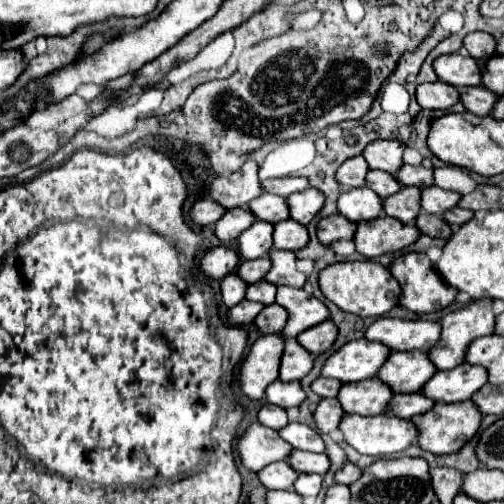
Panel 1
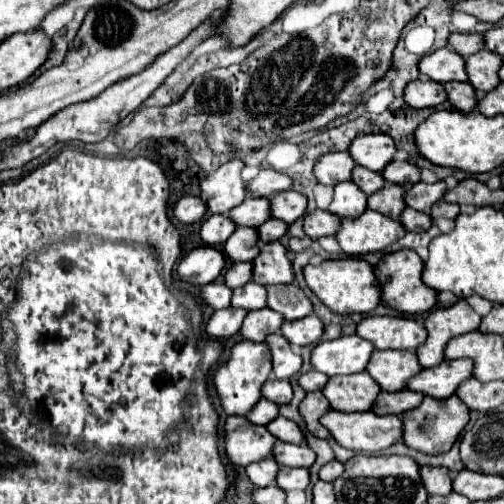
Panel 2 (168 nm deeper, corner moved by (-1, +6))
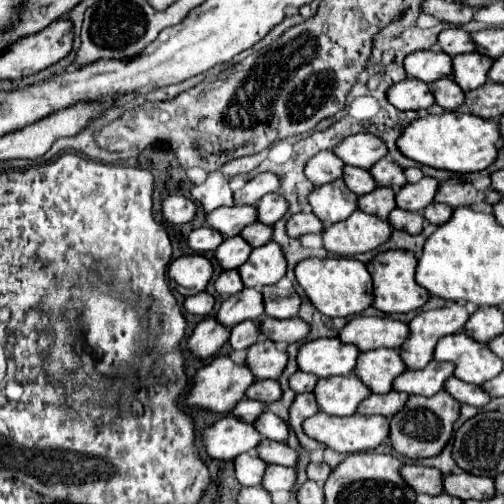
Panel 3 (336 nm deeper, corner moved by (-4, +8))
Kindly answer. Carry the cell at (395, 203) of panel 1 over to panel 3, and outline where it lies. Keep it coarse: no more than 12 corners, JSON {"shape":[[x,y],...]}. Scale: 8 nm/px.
{"shape":[[378,186],[360,196],[358,208],[388,220],[396,208],[392,188]]}

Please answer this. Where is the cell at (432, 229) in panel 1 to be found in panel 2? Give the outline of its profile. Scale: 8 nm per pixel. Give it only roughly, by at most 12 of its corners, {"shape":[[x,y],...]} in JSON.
{"shape":[[413,208],[401,212],[399,222],[409,232],[425,232],[429,214]]}

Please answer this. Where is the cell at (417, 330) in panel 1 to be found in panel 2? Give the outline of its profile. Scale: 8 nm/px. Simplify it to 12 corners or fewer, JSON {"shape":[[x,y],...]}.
{"shape":[[369,316],[357,336],[377,350],[415,350],[425,342],[417,320]]}

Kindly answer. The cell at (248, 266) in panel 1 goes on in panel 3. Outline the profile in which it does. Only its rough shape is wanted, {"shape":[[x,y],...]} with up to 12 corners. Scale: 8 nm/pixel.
{"shape":[[224,270],[216,280],[222,296],[244,288],[238,270]]}

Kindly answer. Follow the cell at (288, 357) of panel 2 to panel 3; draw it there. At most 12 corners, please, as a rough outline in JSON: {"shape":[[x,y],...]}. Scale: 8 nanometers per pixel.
{"shape":[[272,340],[248,348],[246,364],[256,378],[276,380],[288,354]]}

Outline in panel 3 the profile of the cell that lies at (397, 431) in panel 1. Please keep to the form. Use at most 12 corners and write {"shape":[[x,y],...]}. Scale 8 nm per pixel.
{"shape":[[316,412],[304,430],[336,452],[386,442],[386,416]]}

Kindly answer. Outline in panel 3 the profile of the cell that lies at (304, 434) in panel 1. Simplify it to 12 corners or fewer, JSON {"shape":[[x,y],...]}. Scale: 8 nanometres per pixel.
{"shape":[[270,410],[254,422],[264,438],[286,442],[288,424]]}

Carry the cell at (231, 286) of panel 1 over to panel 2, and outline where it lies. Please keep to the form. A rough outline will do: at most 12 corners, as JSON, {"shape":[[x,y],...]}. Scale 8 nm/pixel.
{"shape":[[223,284],[201,288],[203,304],[229,308],[231,290]]}

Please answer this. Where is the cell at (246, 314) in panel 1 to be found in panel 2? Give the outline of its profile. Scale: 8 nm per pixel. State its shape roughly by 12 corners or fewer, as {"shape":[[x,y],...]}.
{"shape":[[215,310],[205,332],[227,340],[239,332],[245,310]]}

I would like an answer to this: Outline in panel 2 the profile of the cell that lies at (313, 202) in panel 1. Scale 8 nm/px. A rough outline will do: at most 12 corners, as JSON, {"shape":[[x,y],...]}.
{"shape":[[295,190],[269,198],[271,218],[293,224],[305,214],[305,198]]}

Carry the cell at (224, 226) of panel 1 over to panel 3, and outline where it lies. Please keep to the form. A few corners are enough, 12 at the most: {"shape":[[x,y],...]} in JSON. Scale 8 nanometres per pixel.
{"shape":[[200,226],[188,236],[196,254],[214,252],[224,236],[214,228]]}

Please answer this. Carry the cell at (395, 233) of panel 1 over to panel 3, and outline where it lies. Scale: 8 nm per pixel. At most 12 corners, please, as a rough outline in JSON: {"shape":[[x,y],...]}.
{"shape":[[356,210],[322,232],[338,256],[380,248],[394,228]]}

